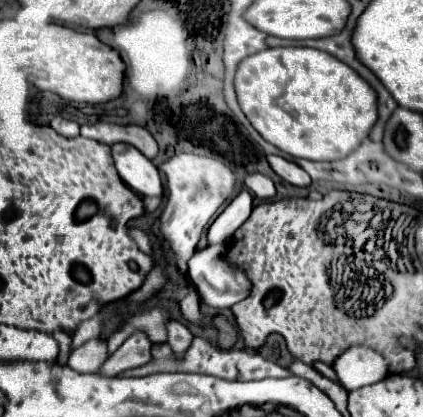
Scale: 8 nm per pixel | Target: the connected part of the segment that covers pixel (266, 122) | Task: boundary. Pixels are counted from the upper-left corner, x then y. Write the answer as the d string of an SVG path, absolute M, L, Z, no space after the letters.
M273 47L239 63L235 75L239 105L263 139L281 151L311 161L337 161L353 153L369 137L377 121L377 91L337 57L309 47Z

